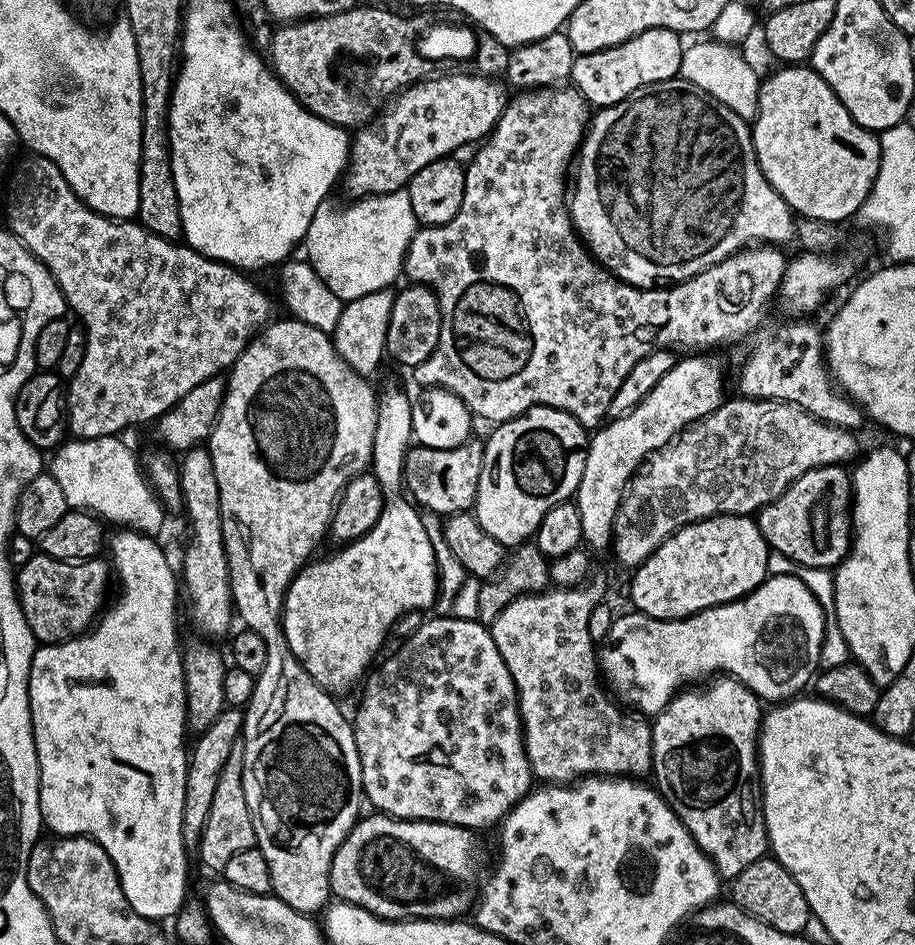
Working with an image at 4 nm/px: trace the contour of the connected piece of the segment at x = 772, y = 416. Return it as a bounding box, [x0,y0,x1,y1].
[610,398,858,570]

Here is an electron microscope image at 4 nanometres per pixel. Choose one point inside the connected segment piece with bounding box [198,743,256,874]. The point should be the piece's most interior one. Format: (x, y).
(230, 829)

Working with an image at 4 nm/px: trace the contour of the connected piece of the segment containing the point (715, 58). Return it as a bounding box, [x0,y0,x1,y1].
[679,38,761,122]

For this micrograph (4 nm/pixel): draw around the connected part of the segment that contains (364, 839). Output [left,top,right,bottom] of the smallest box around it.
[330,814,477,920]

